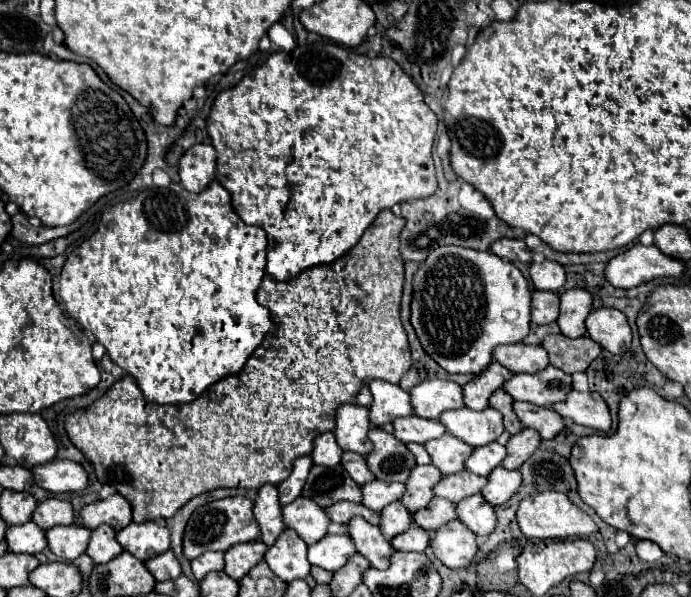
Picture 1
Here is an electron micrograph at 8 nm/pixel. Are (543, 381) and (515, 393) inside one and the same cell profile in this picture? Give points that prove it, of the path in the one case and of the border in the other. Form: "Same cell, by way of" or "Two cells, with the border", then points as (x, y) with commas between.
Same cell, by way of (521, 394)

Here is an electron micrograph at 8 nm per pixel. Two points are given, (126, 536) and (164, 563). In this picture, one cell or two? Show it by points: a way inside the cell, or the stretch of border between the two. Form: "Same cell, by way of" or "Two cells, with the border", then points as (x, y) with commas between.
Two cells, with the border (145, 563), (147, 560), (153, 558), (153, 556), (158, 556), (159, 554), (162, 554), (163, 552), (166, 552), (170, 549)

